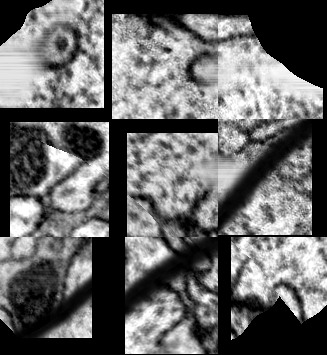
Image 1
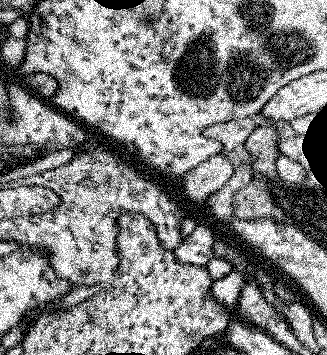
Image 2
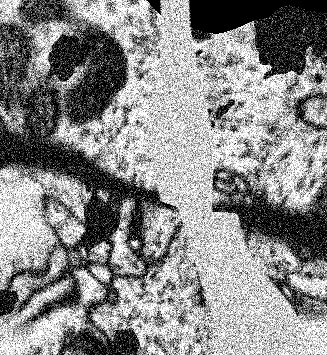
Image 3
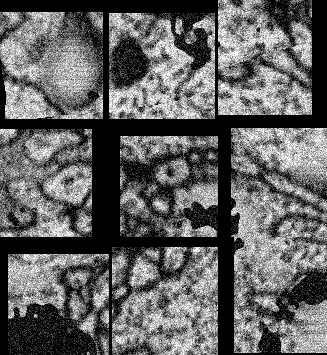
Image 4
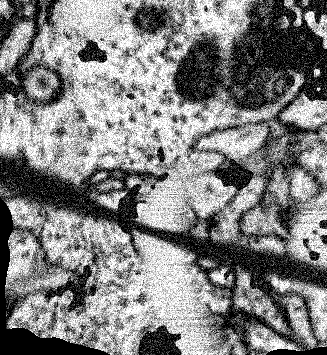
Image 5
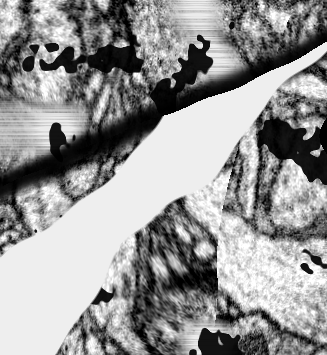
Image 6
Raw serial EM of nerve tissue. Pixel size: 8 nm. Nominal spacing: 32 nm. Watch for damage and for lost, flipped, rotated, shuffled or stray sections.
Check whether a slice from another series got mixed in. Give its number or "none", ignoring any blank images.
6

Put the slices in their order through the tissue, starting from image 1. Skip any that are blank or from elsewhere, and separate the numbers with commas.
1, 4, 5, 2, 3

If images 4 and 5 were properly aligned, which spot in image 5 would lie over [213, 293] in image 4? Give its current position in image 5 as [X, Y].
[97, 264]

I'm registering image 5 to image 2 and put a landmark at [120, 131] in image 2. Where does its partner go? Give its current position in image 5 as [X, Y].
[137, 137]

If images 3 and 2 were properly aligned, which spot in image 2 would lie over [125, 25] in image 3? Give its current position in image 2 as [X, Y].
[187, 21]

